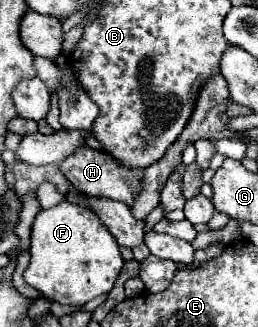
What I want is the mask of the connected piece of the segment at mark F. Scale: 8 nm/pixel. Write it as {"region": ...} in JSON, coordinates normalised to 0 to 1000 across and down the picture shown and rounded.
{"region":[[[240,612],[225,630],[202,630],[202,636],[140,654],[132,691],[124,691],[116,783],[124,783],[116,807],[93,826],[101,869],[140,881],[171,911],[233,924],[233,930],[264,930],[264,936],[326,936],[357,911],[419,899],[481,813],[450,728],[395,691],[380,661],[357,654],[349,642],[271,624],[256,612]]]}

